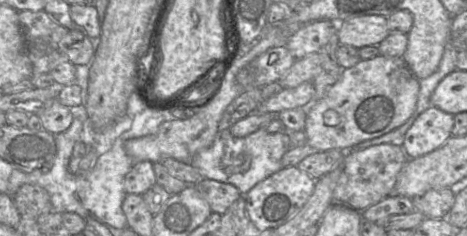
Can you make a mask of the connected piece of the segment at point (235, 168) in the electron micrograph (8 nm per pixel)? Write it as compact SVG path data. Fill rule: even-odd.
M260 128L245 137L235 137L230 130L227 129L219 131L213 144L210 147L199 151L192 157L190 164L200 172L202 178L232 184L239 189L243 196L245 196L257 183L265 180L283 168L282 157L289 148L290 145L287 131L271 134L266 128Z

